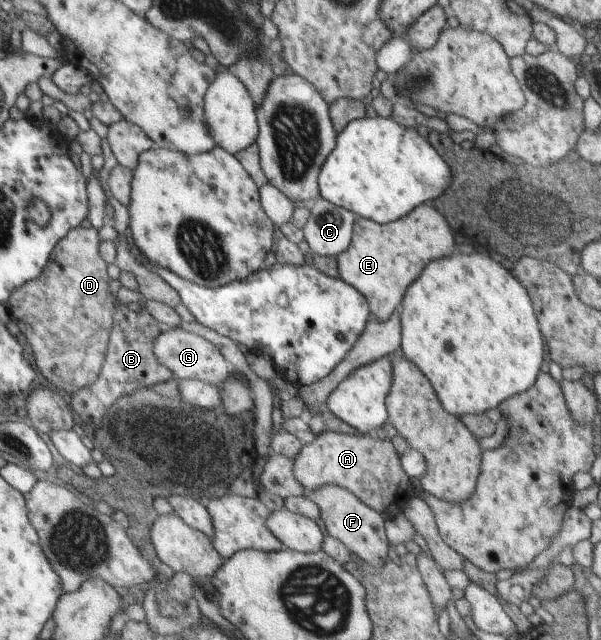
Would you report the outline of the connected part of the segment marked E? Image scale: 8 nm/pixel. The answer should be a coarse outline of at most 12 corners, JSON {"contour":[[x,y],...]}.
{"contour":[[430,204],[357,217],[338,278],[386,322],[426,264],[456,252]]}

